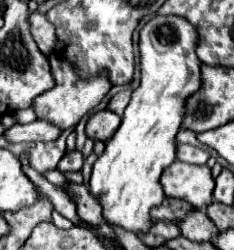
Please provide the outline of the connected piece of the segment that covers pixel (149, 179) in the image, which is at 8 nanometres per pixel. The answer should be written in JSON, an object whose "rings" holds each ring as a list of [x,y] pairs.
{"rings":[[[154,16],[140,30],[140,54],[142,54],[142,82],[132,92],[132,100],[124,110],[120,128],[106,142],[104,152],[96,158],[92,166],[92,176],[88,182],[90,194],[102,206],[102,218],[110,226],[120,226],[128,232],[140,234],[148,232],[154,224],[150,210],[164,200],[160,188],[160,174],[166,166],[176,160],[176,132],[180,130],[184,118],[184,98],[200,88],[200,66],[196,56],[196,28],[178,16]]]}

